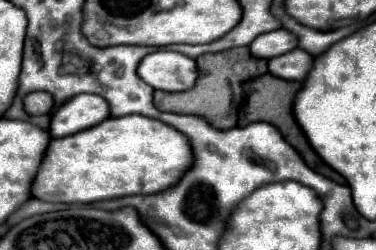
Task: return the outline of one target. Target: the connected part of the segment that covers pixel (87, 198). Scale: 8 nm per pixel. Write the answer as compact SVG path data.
M128 114L120 118L106 118L88 130L76 132L64 138L52 138L40 162L38 174L32 180L32 196L44 202L64 202L64 204L90 204L98 200L110 200L130 194L156 194L170 188L180 180L182 172L192 164L192 150L188 148L188 138L180 136L172 126L144 118L140 114Z

